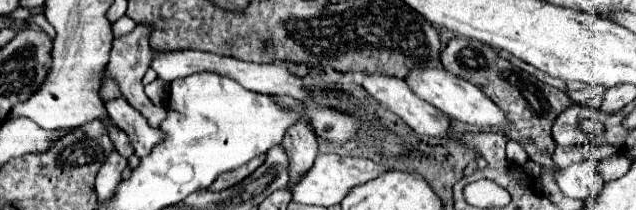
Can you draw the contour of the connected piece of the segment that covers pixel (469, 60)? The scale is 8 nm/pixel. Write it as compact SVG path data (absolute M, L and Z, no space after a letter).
M465 37L451 39L441 53L441 63L453 75L463 77L469 83L477 85L491 101L497 103L497 107L507 111L505 115L509 117L511 127L507 127L505 135L511 141L517 141L527 151L531 161L539 163L545 169L555 167L555 163L551 159L551 155L555 151L551 127L553 127L553 119L573 103L567 97L567 93L563 93L547 83L541 83L539 79L535 79L527 71L511 65L509 61L501 59L493 49L481 45L475 39L465 39Z

